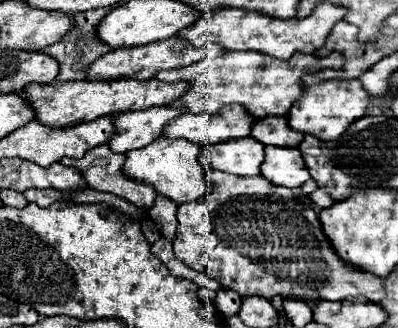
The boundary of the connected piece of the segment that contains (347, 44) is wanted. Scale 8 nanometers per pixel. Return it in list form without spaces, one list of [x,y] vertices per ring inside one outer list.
[[[338,21],[332,27],[332,31],[330,31],[326,43],[324,43],[324,47],[320,51],[316,51],[316,55],[322,57],[322,55],[326,55],[330,51],[338,51],[338,53],[344,55],[348,51],[356,51],[360,47],[358,41],[352,41],[352,39],[356,39],[356,33],[358,33],[358,29],[354,25],[350,25],[346,21]]]

